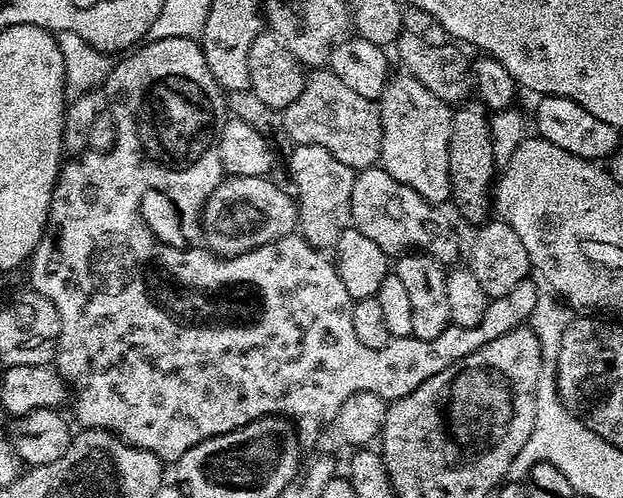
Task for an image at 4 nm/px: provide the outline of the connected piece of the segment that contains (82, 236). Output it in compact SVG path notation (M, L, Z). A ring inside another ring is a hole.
M156 38L148 41L146 44L140 45L134 52L128 53L126 56L120 57L119 63L112 65L107 74L107 79L101 86L101 92L107 97L107 106L109 117L113 125L115 125L115 142L110 150L98 151L88 149L86 152L80 153L70 162L70 160L62 163L59 171L59 178L55 181L55 187L51 193L51 203L47 209L47 223L41 232L41 240L37 244L37 248L31 253L29 259L29 267L31 266L31 282L35 285L34 293L38 297L43 298L47 302L53 304L53 308L59 317L59 340L55 344L55 357L53 359L54 369L60 378L69 387L70 398L69 407L75 413L78 424L85 430L108 430L115 435L116 438L122 439L128 446L135 446L138 450L153 453L159 458L160 462L170 464L178 460L181 456L185 456L185 452L189 452L189 448L193 448L197 444L201 444L205 440L209 440L213 436L221 436L225 432L233 432L237 428L247 426L251 422L256 422L259 418L268 416L282 416L293 423L294 429L297 431L298 437L303 438L307 442L311 442L319 433L322 432L323 426L330 427L335 421L337 412L341 408L341 404L345 404L345 400L349 400L349 396L354 394L372 394L382 400L394 400L396 398L404 398L409 396L409 392L413 392L421 384L425 384L425 380L429 380L429 376L437 376L437 372L445 372L445 368L449 368L453 364L457 364L465 356L469 356L473 352L477 352L485 344L489 344L489 340L497 340L497 336L505 336L505 332L513 332L518 326L524 325L532 317L533 308L538 306L541 301L541 295L535 291L534 281L528 280L517 284L517 288L513 288L513 292L509 292L500 298L492 298L485 308L485 316L481 320L481 324L476 326L456 326L448 324L441 332L441 336L433 336L433 340L421 340L420 338L397 338L388 342L385 348L380 350L370 350L365 348L357 336L353 332L353 320L351 319L351 308L353 300L339 279L339 273L335 271L334 265L330 261L327 262L323 258L319 258L320 251L316 247L309 245L307 241L298 233L287 234L281 240L270 242L264 246L258 246L255 250L250 250L244 254L238 254L236 258L224 258L216 256L214 253L208 252L206 249L198 250L197 247L191 246L191 242L187 238L200 237L201 234L201 215L203 206L207 202L207 198L217 187L221 179L224 177L223 166L219 162L219 148L217 145L217 121L215 122L215 114L211 111L211 102L207 99L207 90L214 91L216 89L215 77L209 72L209 68L205 64L205 56L203 55L202 45L198 41L190 38Z

